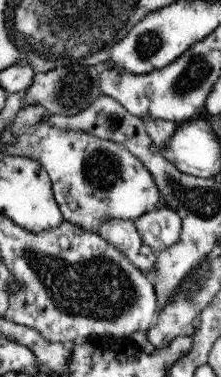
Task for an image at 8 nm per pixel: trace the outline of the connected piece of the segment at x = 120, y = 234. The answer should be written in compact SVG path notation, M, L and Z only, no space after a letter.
M133 220L105 221L99 227L98 235L107 243L117 246L139 270L148 273L156 272L157 255L151 247L141 242L141 236L136 231Z

